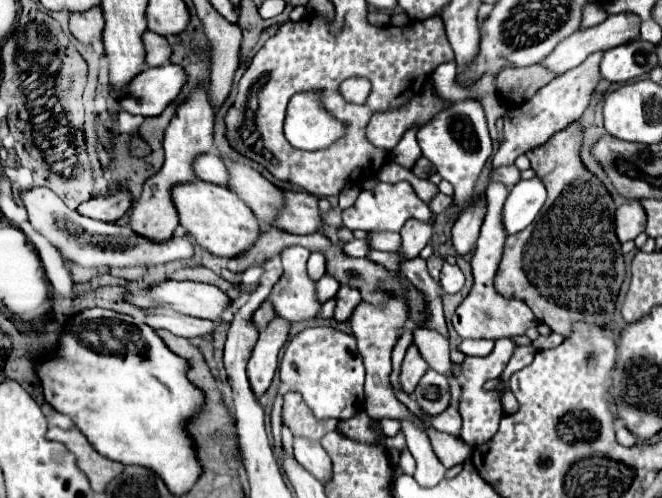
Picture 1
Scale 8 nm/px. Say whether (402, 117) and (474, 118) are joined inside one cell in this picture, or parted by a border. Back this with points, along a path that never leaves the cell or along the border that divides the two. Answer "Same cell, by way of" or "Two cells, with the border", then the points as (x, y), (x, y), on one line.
Two cells, with the border (418, 127), (426, 124), (435, 114), (442, 112), (446, 105)

